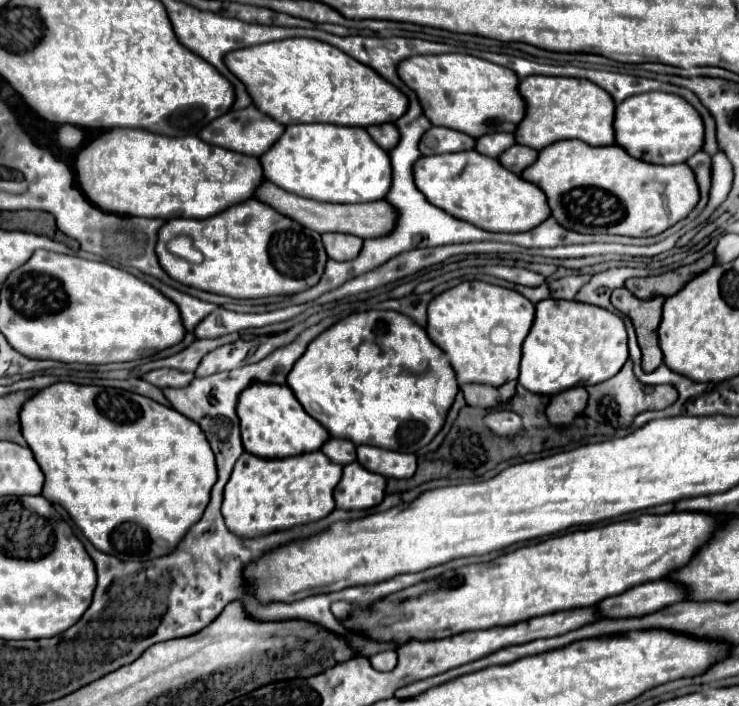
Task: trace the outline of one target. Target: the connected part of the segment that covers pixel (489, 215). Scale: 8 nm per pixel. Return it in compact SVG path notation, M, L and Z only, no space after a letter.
M478 151L420 157L412 167L412 175L418 191L432 205L484 231L528 231L548 219L548 203L536 185L522 181L512 171L500 167L498 159L488 159Z

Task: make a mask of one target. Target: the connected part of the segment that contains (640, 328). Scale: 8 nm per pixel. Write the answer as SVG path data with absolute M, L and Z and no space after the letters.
M626 287L612 293L612 305L628 315L634 323L638 345L642 349L642 369L654 371L662 363L662 351L658 347L658 325L662 317L662 305L666 297L658 295L654 299L642 301L634 297Z

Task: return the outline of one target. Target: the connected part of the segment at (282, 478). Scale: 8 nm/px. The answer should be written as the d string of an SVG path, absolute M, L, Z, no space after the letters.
M312 451L284 459L262 459L242 453L224 489L222 515L226 527L240 537L260 537L272 531L318 521L334 511L334 487L342 477L342 467L332 463L322 451Z

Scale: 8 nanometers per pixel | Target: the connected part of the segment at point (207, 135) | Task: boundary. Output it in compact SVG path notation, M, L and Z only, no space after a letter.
M254 105L240 109L240 111L228 111L226 115L214 119L212 123L208 123L208 127L204 127L198 137L204 139L206 143L236 151L236 153L244 153L244 155L262 155L264 151L268 151L268 147L272 147L272 143L276 143L276 139L282 135L284 125L274 123L274 119L268 119L268 115L256 111Z

